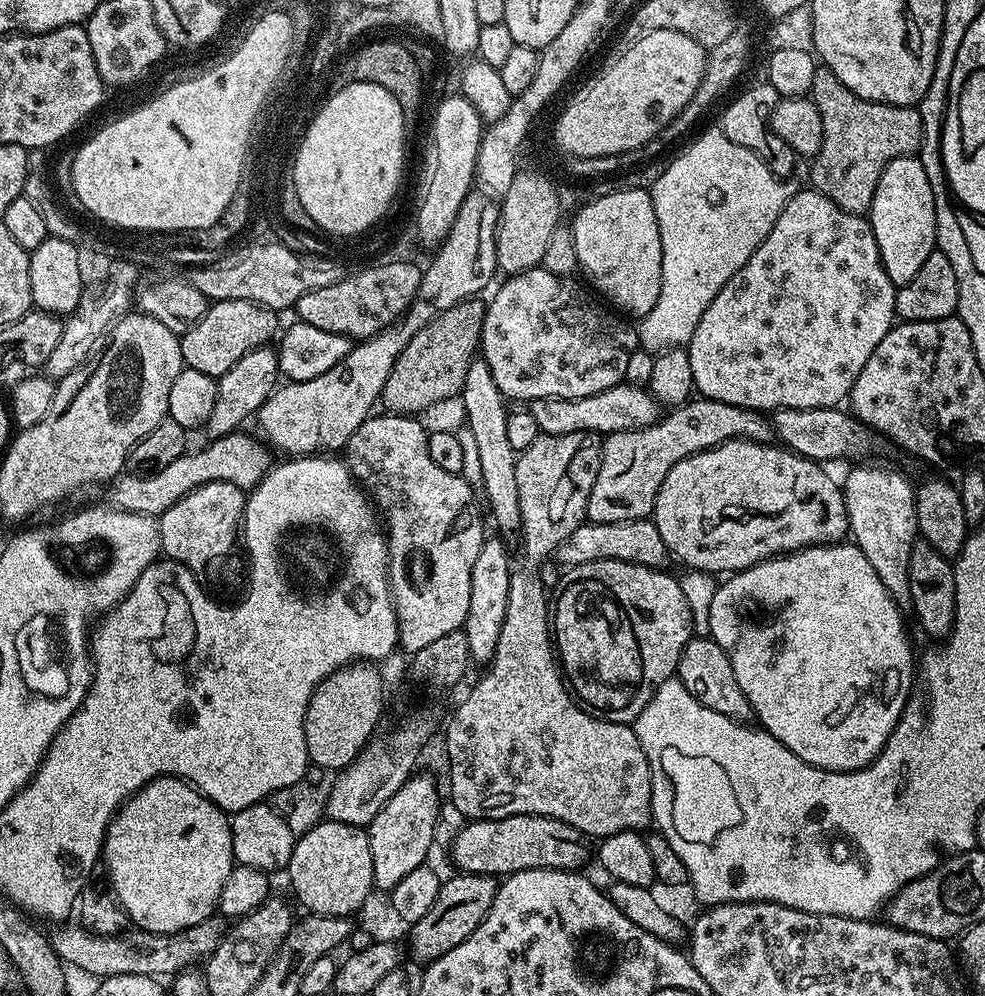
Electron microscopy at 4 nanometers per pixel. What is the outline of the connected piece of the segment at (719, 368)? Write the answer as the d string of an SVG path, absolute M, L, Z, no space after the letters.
M793 191L789 195L782 214L778 214L778 222L774 222L770 234L760 243L758 250L754 250L750 262L746 262L746 266L742 266L742 270L738 270L738 274L734 274L734 278L730 278L730 282L726 282L726 286L718 290L714 302L706 306L706 314L702 314L702 318L698 318L698 326L694 326L694 334L686 347L690 354L690 371L693 372L696 383L695 391L705 400L754 408L765 414L771 414L777 408L835 408L843 405L851 397L854 382L858 374L862 374L862 366L866 366L870 354L874 354L874 346L878 346L878 342L882 342L882 338L886 338L886 334L894 326L897 319L897 285L890 282L882 266L872 225L863 215L842 210L820 192L807 191Z

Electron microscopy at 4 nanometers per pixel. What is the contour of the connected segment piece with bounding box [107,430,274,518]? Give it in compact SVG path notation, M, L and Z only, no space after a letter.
M244 430L217 435L212 440L213 444L198 449L196 453L193 451L191 454L179 456L175 462L170 462L170 466L158 470L158 474L121 474L107 485L107 503L123 512L159 518L166 510L170 510L170 506L174 506L174 502L178 502L178 498L186 498L186 494L210 482L230 482L239 488L251 490L260 483L274 464L269 445L263 439L253 436L247 436Z

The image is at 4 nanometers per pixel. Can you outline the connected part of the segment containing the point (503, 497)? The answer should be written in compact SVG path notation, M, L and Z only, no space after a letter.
M482 358L473 360L467 370L466 382L460 395L466 412L467 431L474 435L478 447L479 468L482 470L483 495L486 494L493 518L504 532L517 533L521 526L521 507L518 503L518 478L516 458L510 441L507 440L506 418L508 404L498 390L487 363Z

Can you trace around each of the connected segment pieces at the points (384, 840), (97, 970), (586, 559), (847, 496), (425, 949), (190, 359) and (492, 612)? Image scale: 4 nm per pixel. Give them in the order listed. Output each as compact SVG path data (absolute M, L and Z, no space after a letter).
M413 774L408 781L378 810L378 814L367 825L366 831L370 838L370 854L374 862L374 874L372 883L377 889L390 890L410 874L410 870L425 867L428 851L432 848L432 839L436 836L436 823L440 820L440 792L436 784L428 776Z
M214 914L209 920L198 922L198 926L190 926L181 932L167 932L166 934L158 934L157 932L143 932L138 927L131 930L125 930L117 934L117 936L99 936L94 934L83 924L79 922L64 922L59 925L60 928L56 933L51 933L50 943L52 949L59 954L60 959L65 965L81 968L84 972L89 972L95 978L103 978L105 976L117 976L118 974L142 974L143 976L154 976L157 978L175 977L177 974L191 969L196 963L207 961L212 951L220 945L221 940L226 935L226 924L219 915Z
M650 518L642 520L628 520L625 523L594 523L592 521L580 524L577 530L560 544L556 551L556 558L564 566L576 567L590 562L616 560L634 562L648 568L663 567L664 559L669 559L668 547L662 542L655 521Z
M864 464L856 468L845 480L842 491L848 515L851 539L866 554L874 574L882 578L882 586L901 606L911 605L910 550L918 539L916 531L916 488L896 468L883 468L880 464Z
M473 872L455 875L441 883L434 906L430 906L430 910L426 910L426 914L422 914L422 918L411 925L406 948L408 944L413 958L421 960L421 965L431 964L442 958L442 954L454 950L458 942L466 942L466 938L478 930L496 897L498 884L493 877L479 876Z
M217 300L209 303L206 314L189 332L180 336L185 368L193 368L215 378L224 376L236 362L256 348L265 347L276 332L277 313L245 300Z
M487 537L471 570L470 610L466 610L463 632L466 634L468 654L480 666L492 663L494 650L498 650L498 637L502 635L502 622L506 622L506 606L510 602L512 566L505 544L498 538Z

